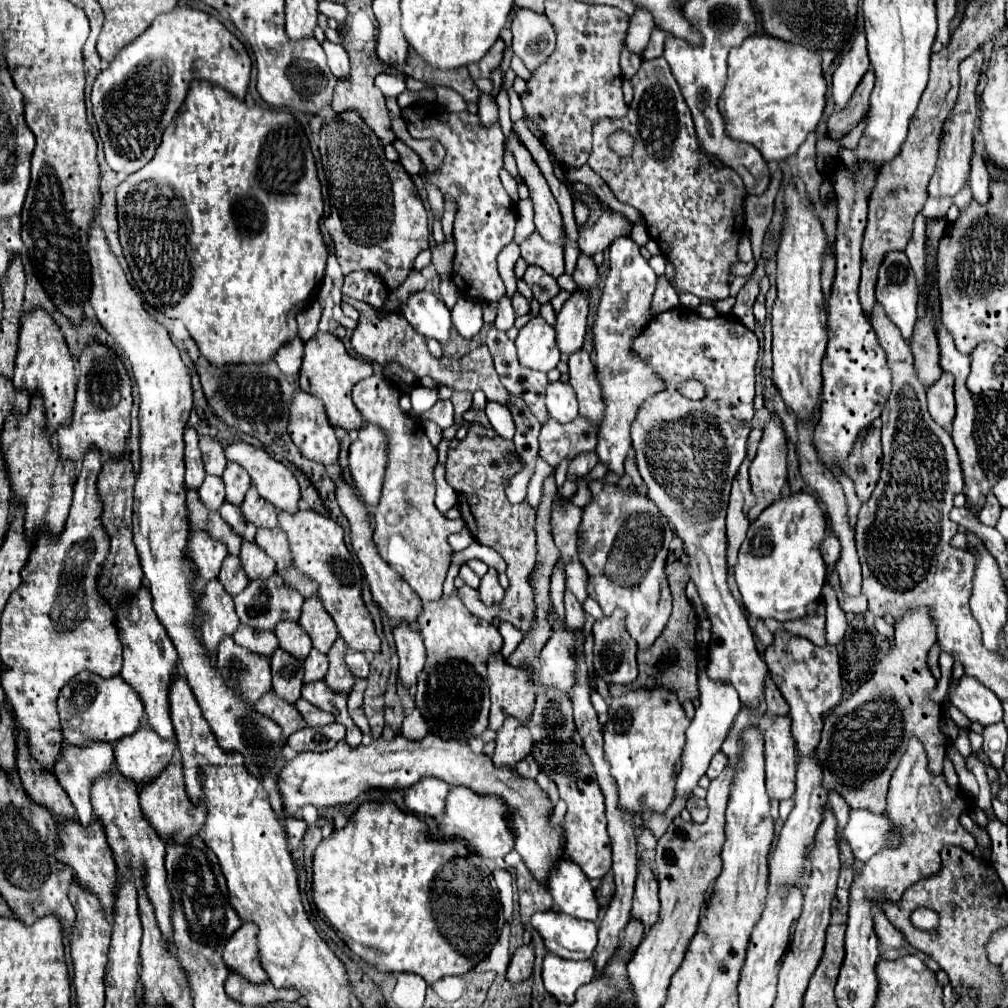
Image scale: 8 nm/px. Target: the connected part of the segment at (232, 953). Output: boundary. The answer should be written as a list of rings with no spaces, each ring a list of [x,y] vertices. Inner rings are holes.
[[[243,924],[229,938],[223,952],[223,964],[253,984],[265,984],[269,980],[259,968],[259,960],[255,960],[255,928],[251,928],[251,924]]]

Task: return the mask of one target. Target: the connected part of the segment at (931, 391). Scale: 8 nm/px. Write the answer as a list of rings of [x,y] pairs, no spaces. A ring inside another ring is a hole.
[[[941,374],[941,378],[927,388],[927,402],[931,418],[941,428],[951,428],[955,420],[955,396],[951,374]]]

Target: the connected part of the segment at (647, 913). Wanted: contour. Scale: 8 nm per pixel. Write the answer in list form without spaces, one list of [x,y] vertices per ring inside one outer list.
[[[639,862],[639,874],[637,874],[637,884],[635,884],[635,896],[633,896],[633,920],[641,922],[645,926],[645,932],[655,926],[659,920],[659,894],[657,894],[657,884],[653,872]]]

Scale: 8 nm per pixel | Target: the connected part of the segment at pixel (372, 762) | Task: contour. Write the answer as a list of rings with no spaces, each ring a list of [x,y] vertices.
[[[427,734],[421,742],[411,742],[403,736],[393,740],[377,740],[369,746],[349,748],[347,742],[339,742],[327,752],[299,752],[287,760],[277,780],[277,790],[283,798],[283,810],[287,816],[301,816],[303,806],[313,804],[315,808],[345,806],[355,802],[369,790],[405,790],[423,776],[435,776],[449,786],[465,786],[479,796],[497,796],[505,802],[509,814],[509,828],[515,836],[515,850],[527,862],[531,874],[545,884],[547,872],[551,872],[561,850],[561,832],[549,828],[547,818],[551,814],[551,802],[537,786],[535,780],[523,780],[507,768],[495,768],[485,754],[473,754],[469,744],[457,740],[439,740],[435,734]]]

